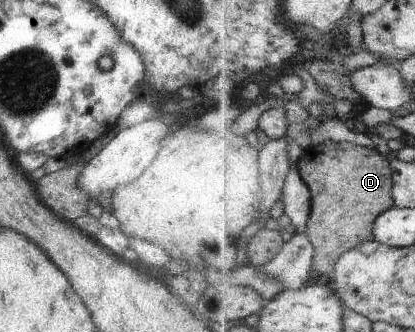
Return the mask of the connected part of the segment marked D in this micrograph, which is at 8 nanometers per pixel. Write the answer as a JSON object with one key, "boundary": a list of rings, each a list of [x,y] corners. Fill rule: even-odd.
{"boundary":[[[326,140],[302,150],[296,168],[311,191],[311,216],[306,232],[315,247],[313,269],[332,279],[341,255],[357,245],[374,241],[374,222],[395,206],[393,165],[369,143]]]}

